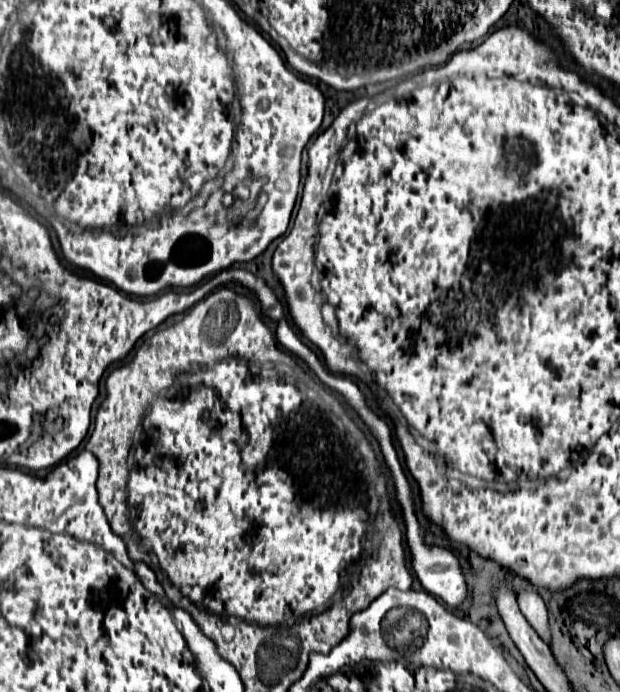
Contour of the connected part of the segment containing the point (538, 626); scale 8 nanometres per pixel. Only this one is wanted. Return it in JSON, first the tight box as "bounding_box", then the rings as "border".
{"bounding_box":[518,590,550,644],"border":[[[536,590],[520,592],[520,594],[518,594],[518,604],[520,604],[520,612],[522,612],[524,618],[530,622],[530,626],[534,628],[534,632],[536,632],[546,644],[550,644],[548,614],[546,614],[546,606],[544,606],[542,596],[540,596]]]}

